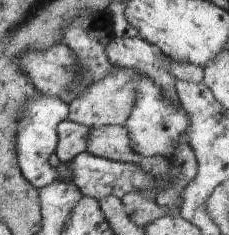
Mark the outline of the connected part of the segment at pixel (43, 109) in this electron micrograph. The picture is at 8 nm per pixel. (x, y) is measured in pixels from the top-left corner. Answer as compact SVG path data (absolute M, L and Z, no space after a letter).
M40 92L39 97L34 97L33 100L26 103L22 119L18 123L16 136L18 165L25 180L30 182L37 190L41 190L55 181L72 183L69 179L62 177L62 174L49 163L49 156L56 152L56 146L58 145L57 127L60 122L67 120L68 106L69 104L59 97L52 97Z

